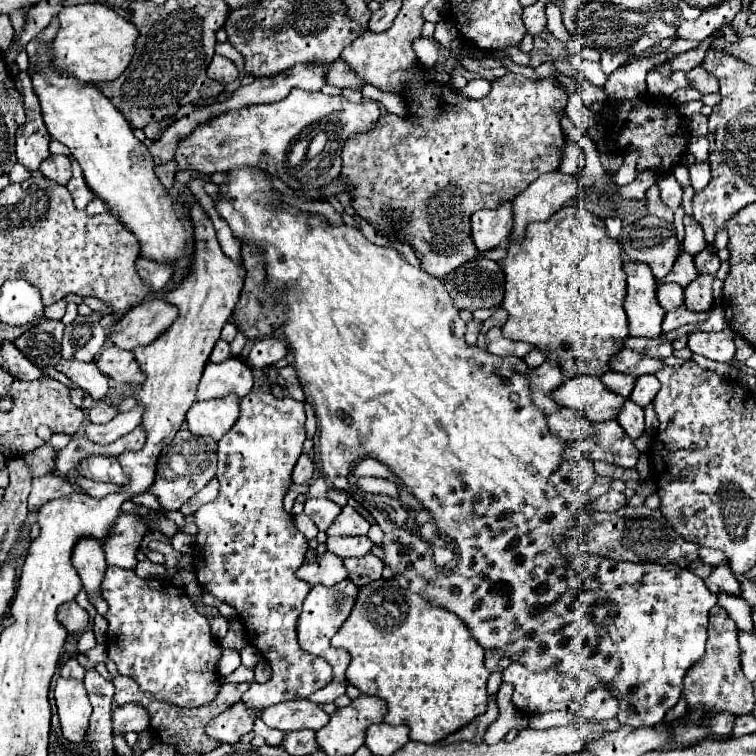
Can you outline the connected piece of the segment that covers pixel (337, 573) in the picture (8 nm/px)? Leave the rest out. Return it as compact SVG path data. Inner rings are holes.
M325 552L321 556L315 556L311 560L307 560L299 570L297 570L297 578L309 582L311 586L315 584L325 584L325 586L333 586L341 580L347 578L345 574L345 566L343 560L331 552Z

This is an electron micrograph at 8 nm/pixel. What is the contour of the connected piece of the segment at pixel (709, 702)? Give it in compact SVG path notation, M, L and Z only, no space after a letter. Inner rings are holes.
M713 614L709 618L709 638L705 656L687 672L683 680L683 694L691 708L725 708L735 716L747 714L753 710L753 688L751 682L745 680L739 662L739 644L737 644L737 626L725 614Z

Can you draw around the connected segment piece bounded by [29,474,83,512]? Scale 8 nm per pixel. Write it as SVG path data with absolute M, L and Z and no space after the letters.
M55 474L33 478L33 490L29 494L29 510L37 512L45 502L49 502L53 498L63 498L63 496L69 496L75 492L83 492L83 488L65 482Z

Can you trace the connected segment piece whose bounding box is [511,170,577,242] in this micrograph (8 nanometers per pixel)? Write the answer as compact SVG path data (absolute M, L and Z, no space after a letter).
M549 172L539 176L527 190L513 200L513 240L525 238L529 222L549 220L561 206L565 206L577 194L577 176L565 176L561 172Z

